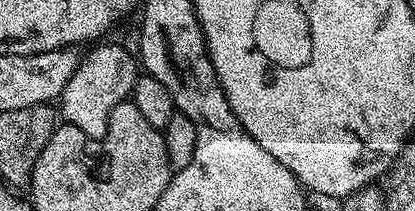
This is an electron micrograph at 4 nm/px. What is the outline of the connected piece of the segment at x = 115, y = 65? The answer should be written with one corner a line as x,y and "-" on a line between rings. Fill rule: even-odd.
108,42
93,46
89,50
93,51
81,58
74,77
66,81
66,89
58,100
58,111
63,122
82,129
88,139
104,137
110,125
110,113
114,113
117,105
131,96
138,78
137,56
133,52
131,55
126,48
119,47
116,43

